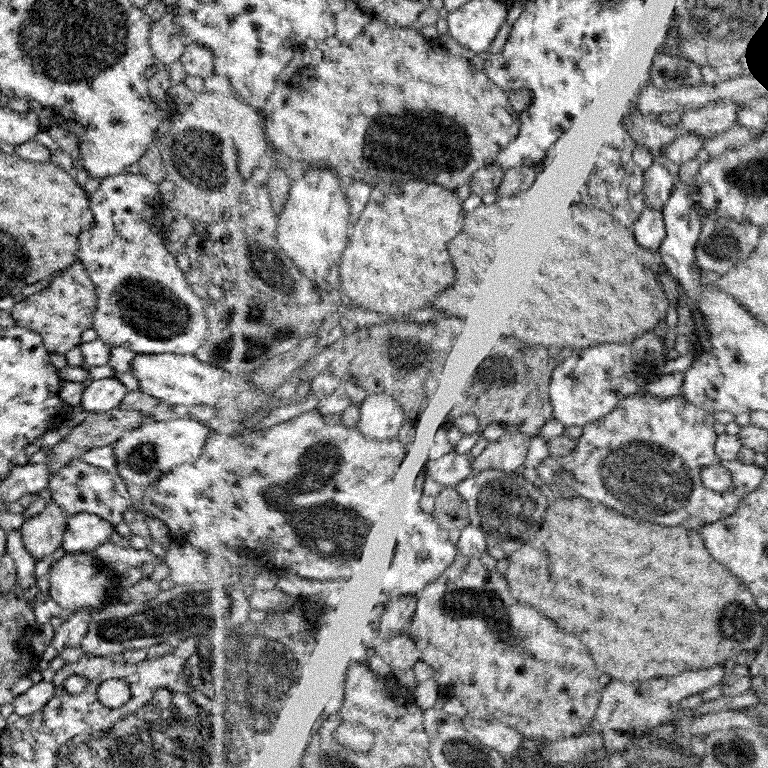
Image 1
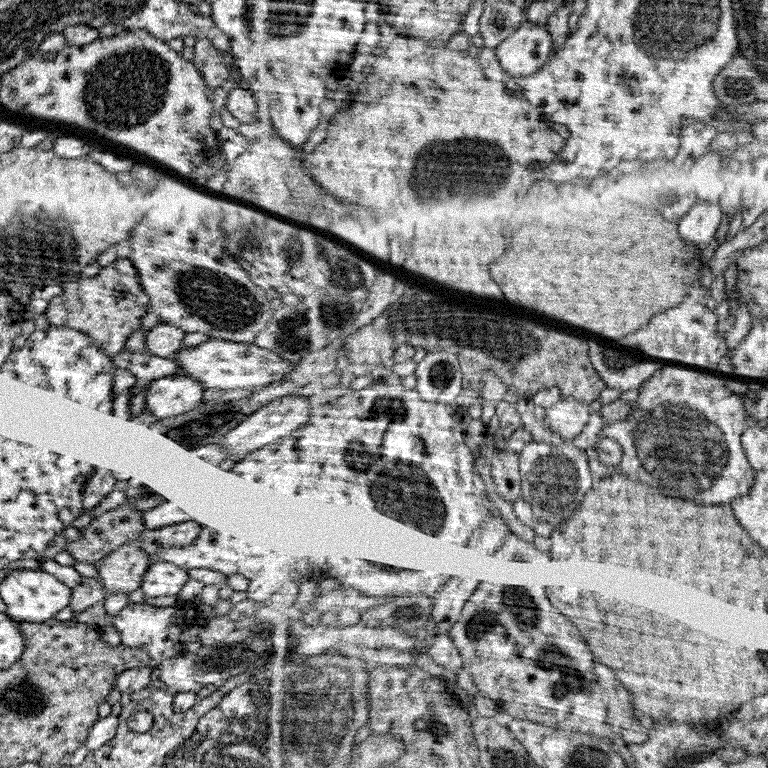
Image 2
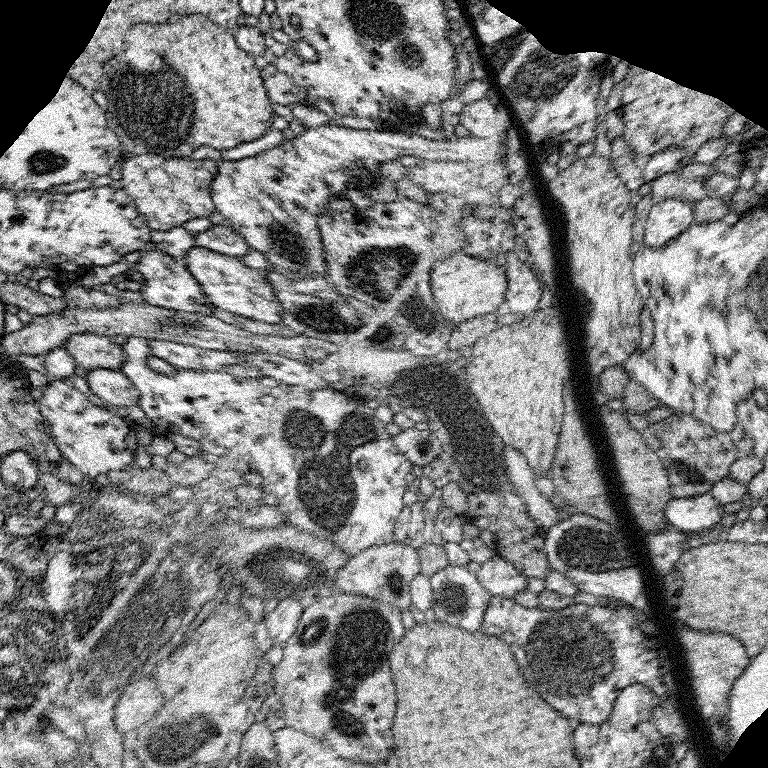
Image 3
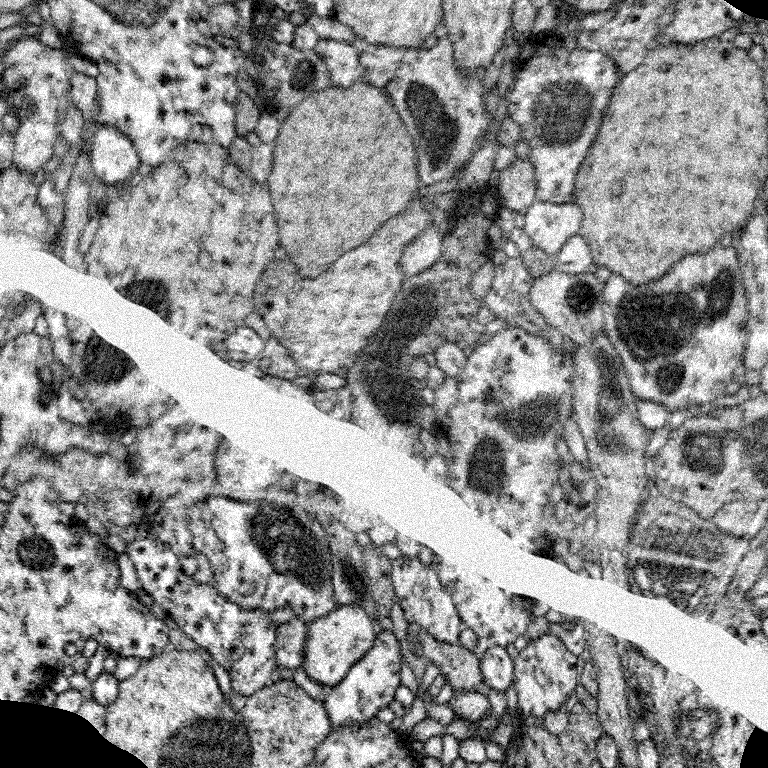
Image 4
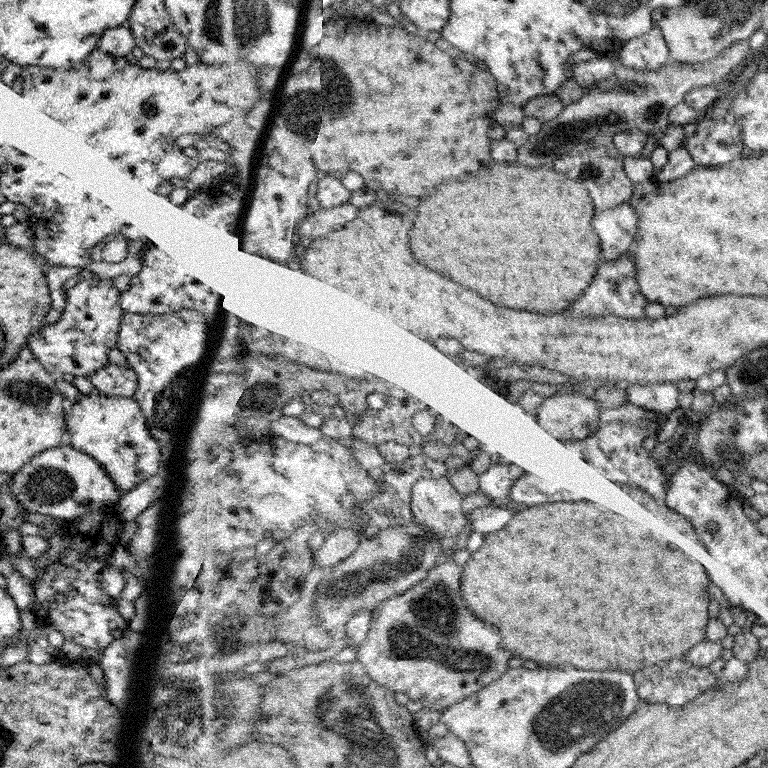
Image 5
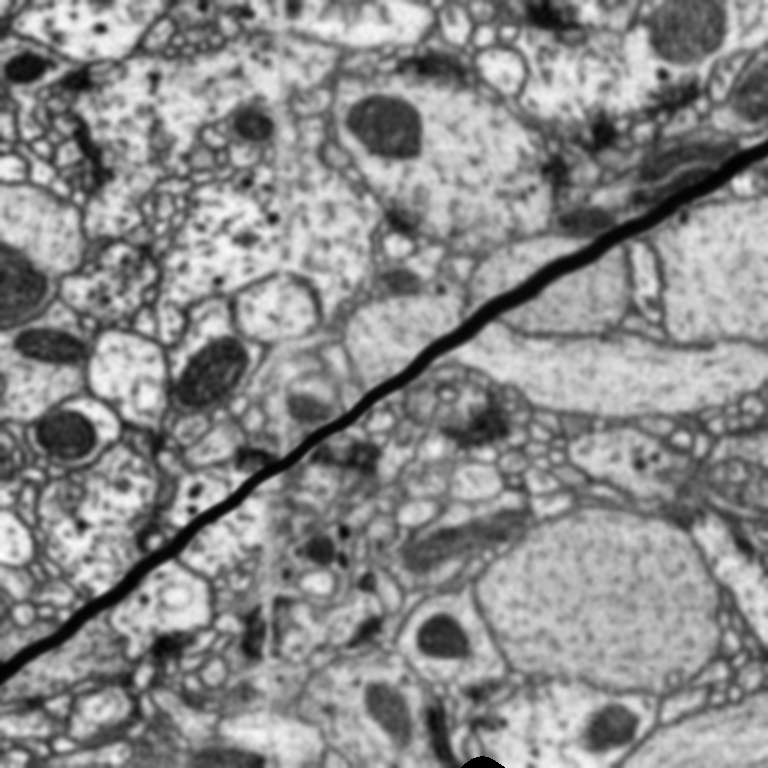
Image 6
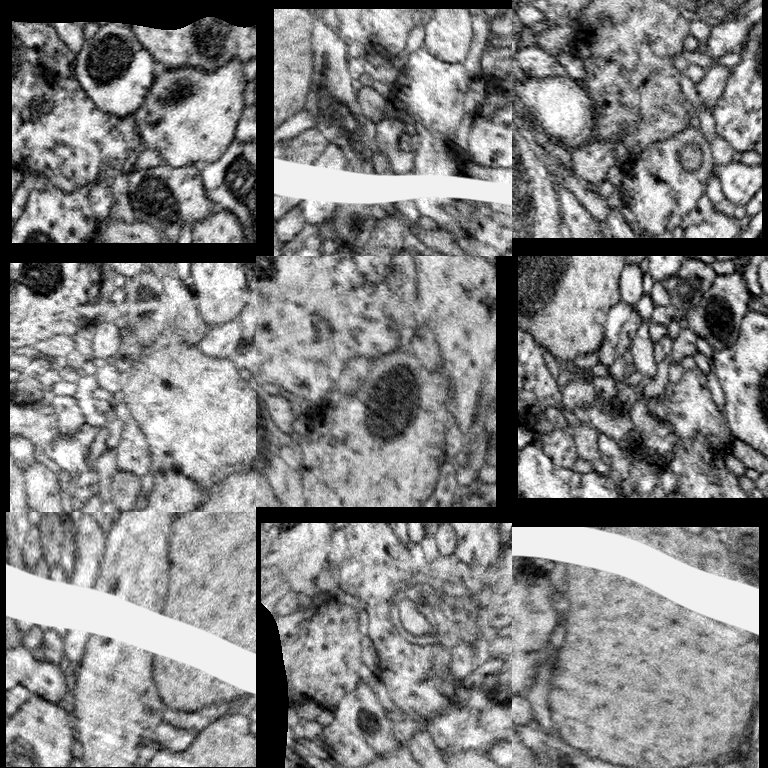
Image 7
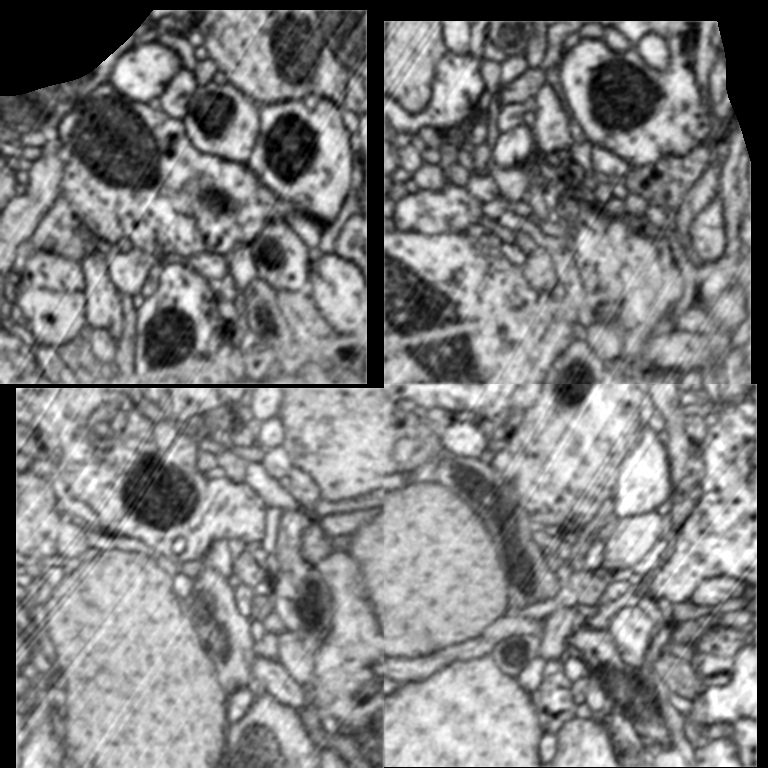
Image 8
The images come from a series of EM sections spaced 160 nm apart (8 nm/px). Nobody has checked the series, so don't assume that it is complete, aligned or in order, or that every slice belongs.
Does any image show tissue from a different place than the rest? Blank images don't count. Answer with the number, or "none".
none

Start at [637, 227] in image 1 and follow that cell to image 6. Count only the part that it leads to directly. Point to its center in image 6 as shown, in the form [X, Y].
[647, 280]

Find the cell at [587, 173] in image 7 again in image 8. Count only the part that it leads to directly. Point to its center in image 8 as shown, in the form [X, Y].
[22, 215]

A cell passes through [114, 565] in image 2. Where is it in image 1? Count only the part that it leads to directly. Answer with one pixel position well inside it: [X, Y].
[43, 534]

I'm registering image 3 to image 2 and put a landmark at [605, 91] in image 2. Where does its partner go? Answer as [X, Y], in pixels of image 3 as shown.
[699, 316]

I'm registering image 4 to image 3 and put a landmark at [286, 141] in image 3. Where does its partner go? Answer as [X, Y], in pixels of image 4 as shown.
[185, 621]

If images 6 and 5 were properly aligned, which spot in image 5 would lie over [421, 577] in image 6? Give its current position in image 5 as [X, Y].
[382, 580]

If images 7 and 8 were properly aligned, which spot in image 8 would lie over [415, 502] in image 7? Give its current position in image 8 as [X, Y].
[622, 462]

